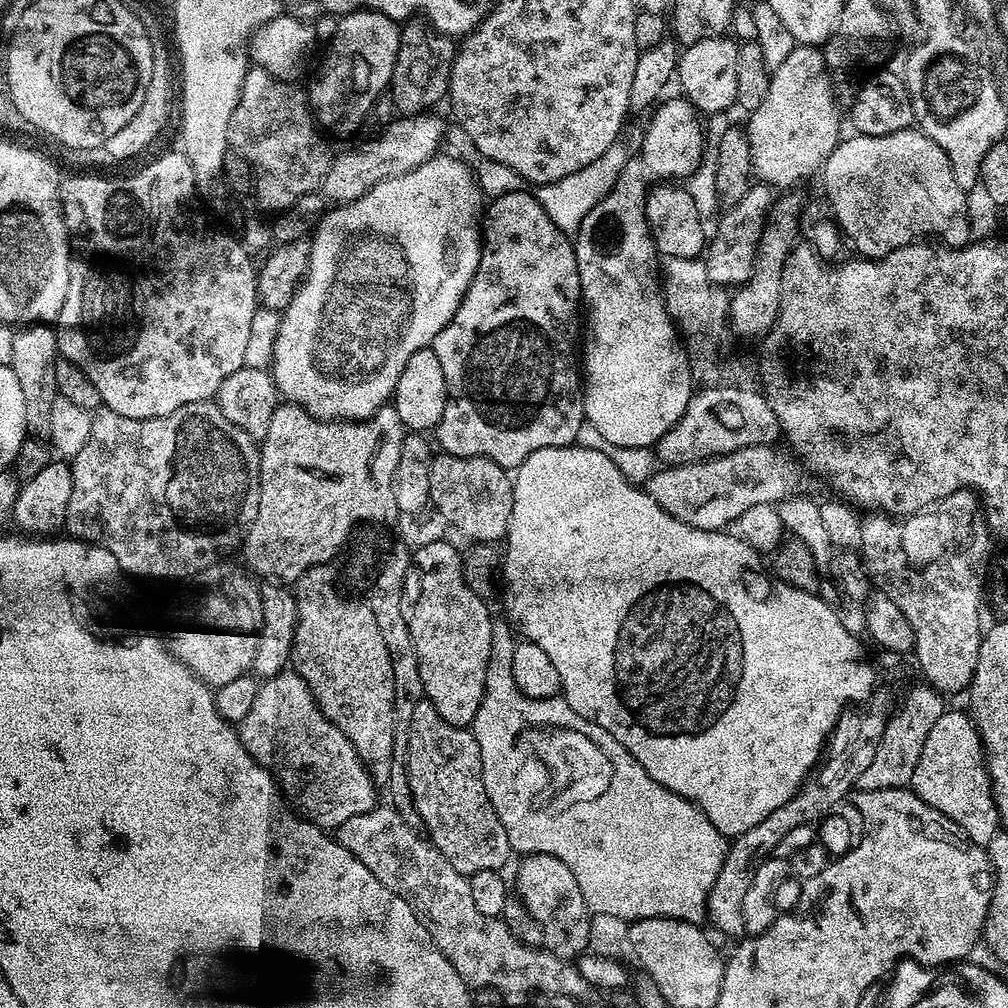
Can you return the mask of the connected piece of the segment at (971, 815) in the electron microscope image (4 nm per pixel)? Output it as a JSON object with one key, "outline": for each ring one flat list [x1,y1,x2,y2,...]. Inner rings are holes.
{"outline":[[946,710,938,722,930,730,926,738,926,746,922,746,922,758,918,758,918,766,914,770,914,778,910,785,913,792,922,798,934,810,946,814,964,833,973,845,986,846,1001,831,1000,815,992,800,992,783,988,777,988,766,984,745,980,743,980,735,967,711,952,712]]}

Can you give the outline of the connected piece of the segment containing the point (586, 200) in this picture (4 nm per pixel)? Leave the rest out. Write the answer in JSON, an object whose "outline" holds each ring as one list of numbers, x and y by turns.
{"outline":[[623,142,611,144,601,156,590,162,590,166,574,170,574,174,566,174,566,178,558,182,535,185,531,189,532,196,540,203,542,210,546,210,550,222,554,222,560,232,569,238,575,237,576,231,582,226,582,218,586,218,586,214,590,214,590,210,594,210,594,206,598,206,598,202,610,194,629,158,630,151]]}

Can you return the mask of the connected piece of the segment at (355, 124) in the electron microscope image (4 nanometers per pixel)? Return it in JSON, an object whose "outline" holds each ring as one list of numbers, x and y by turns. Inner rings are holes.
{"outline":[[348,10,339,17,337,33,312,80,306,99,315,123,336,136,348,136,360,128,375,100,389,91,398,58,401,25,386,14]]}

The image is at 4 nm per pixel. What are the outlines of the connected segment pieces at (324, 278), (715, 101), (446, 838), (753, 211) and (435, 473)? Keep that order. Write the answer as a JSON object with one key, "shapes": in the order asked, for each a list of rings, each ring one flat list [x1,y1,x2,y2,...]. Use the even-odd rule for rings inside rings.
{"shapes":[[[437,154,426,162,422,162,414,170,406,174,398,174,378,182,374,187,356,200,341,203,333,210,325,211,320,224,310,237,308,250,308,269,296,289,294,298,289,302,280,317,280,329,274,342,270,375,276,384,277,393,287,403,297,404,305,408,314,417,321,420,343,420,355,422,367,420,380,408,385,407,395,397,398,378,402,378,402,370,406,370,406,362,418,350,429,347,432,339,452,321,458,310,460,299,470,286,474,274,480,265,480,249,482,247,482,193,480,185,471,167,467,168,460,160,452,156]],[[727,35,706,38,687,45,679,53,676,76,683,95,700,114,727,112,736,103,738,94,738,58,740,44]],[[428,699,414,706,406,731,410,794,432,847,441,852,454,870,467,877,478,870,503,869,510,857,510,845,494,806,490,806,486,782,482,782,482,754,475,734,446,722]],[[756,182,746,190,746,194,742,194,742,198,736,204,725,211,728,213,724,217,721,215,715,221,716,233,713,236,711,233,706,244,706,255,703,257,706,274,712,284,732,290,747,282,754,266,760,235,768,219,768,210,773,203,773,189,763,182]],[[436,454,430,466,430,494,428,499,431,507,452,528,457,528,472,542,496,544,503,541,508,534,510,514,512,513,512,482,513,477,502,466,498,466,485,456,449,456]]]}

